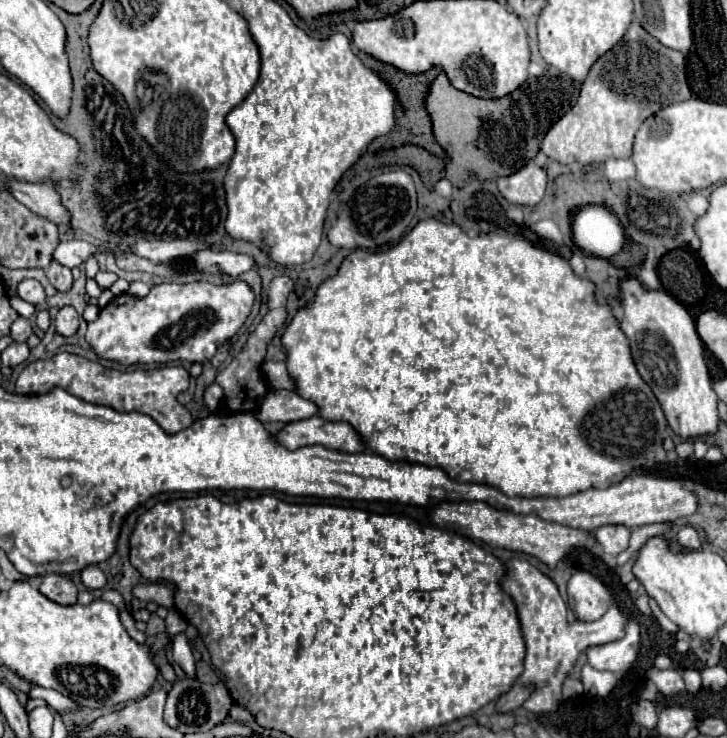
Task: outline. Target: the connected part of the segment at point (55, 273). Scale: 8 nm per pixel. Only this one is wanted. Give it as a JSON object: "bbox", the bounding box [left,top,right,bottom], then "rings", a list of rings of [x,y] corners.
{"bbox":[47,260,73,292],"rings":[[[55,260],[51,262],[51,266],[47,270],[47,278],[55,286],[55,290],[59,290],[59,292],[71,290],[71,284],[73,284],[71,270],[69,268],[63,268],[61,264],[55,264]]]}

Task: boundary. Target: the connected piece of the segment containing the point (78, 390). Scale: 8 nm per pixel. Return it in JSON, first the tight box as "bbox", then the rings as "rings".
{"bbox":[15,352,193,434],"rings":[[[61,352],[47,360],[35,360],[27,364],[17,378],[15,392],[45,394],[57,386],[91,404],[105,404],[115,410],[139,410],[143,414],[149,414],[169,434],[175,434],[193,422],[191,414],[177,402],[177,394],[189,388],[189,372],[183,366],[167,366],[153,372],[113,372],[103,370],[97,362],[91,362],[87,358]]]}

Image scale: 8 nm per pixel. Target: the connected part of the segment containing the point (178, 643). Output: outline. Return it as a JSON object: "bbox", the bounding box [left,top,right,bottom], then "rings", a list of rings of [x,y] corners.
{"bbox":[173,634,195,678],"rings":[[[177,634],[173,640],[173,660],[185,670],[187,676],[195,678],[195,672],[193,672],[195,660],[193,660],[193,654],[191,654],[191,648],[189,648],[185,634]]]}

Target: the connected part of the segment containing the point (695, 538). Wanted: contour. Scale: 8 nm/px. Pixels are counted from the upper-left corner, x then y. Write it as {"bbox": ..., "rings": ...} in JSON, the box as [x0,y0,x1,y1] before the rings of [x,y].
{"bbox":[677,526,701,550],"rings":[[[685,526],[685,528],[681,528],[679,534],[677,534],[677,544],[679,544],[681,548],[699,550],[699,548],[701,548],[701,538],[699,538],[699,534],[697,534],[693,528]]]}

